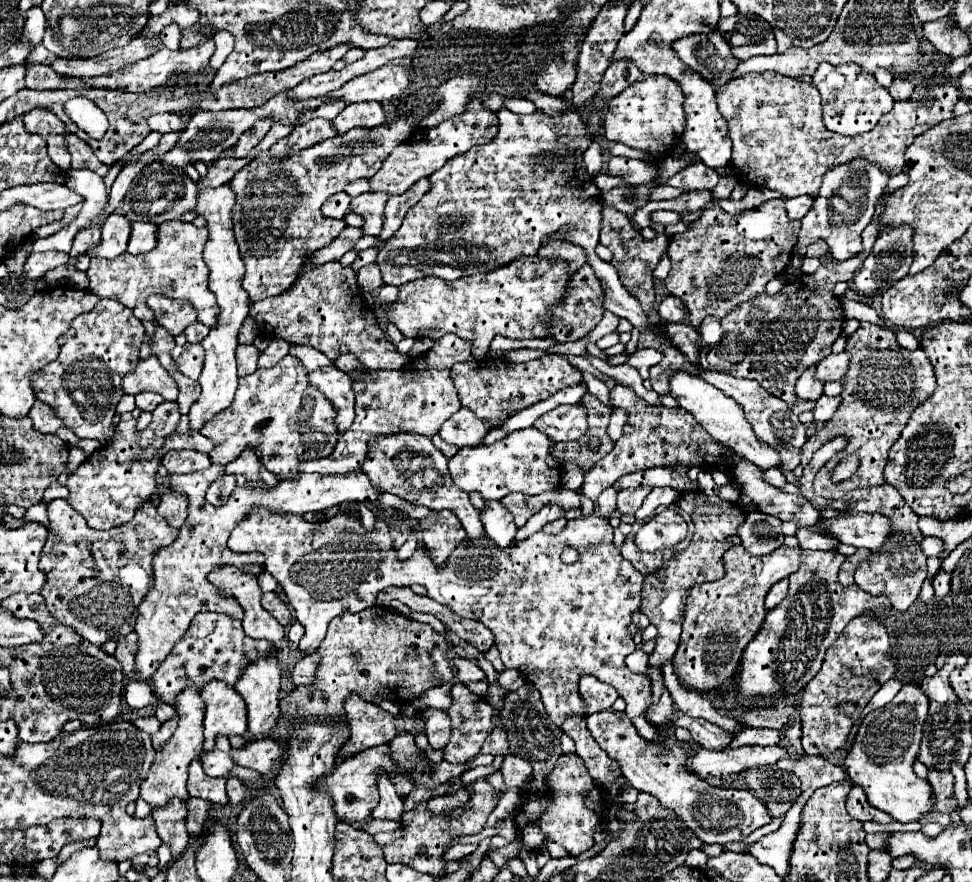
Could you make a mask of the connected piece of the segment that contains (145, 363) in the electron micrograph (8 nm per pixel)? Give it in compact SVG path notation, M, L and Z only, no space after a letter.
M149 356L141 360L131 374L123 376L123 392L133 396L139 392L157 392L165 400L177 400L179 386L159 364L159 360L155 356Z

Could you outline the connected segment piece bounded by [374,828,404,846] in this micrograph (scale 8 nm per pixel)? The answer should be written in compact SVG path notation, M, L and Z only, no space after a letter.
M399 828L391 832L380 832L374 836L374 840L379 845L384 846L386 844L392 843L393 841L402 837L403 835L404 835L403 828Z

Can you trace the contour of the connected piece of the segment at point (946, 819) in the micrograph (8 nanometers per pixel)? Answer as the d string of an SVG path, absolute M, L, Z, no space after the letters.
M934 812L930 815L922 816L919 820L919 823L921 825L924 825L925 823L928 823L928 822L936 822L936 823L939 823L942 826L946 827L947 825L949 825L951 823L950 814Z

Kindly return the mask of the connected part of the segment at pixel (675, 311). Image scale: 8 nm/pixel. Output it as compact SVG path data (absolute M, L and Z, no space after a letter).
M667 296L667 298L659 304L657 312L659 312L659 316L661 316L663 320L667 320L667 322L681 322L683 316L685 316L685 306L683 306L681 298L677 298L677 296Z

